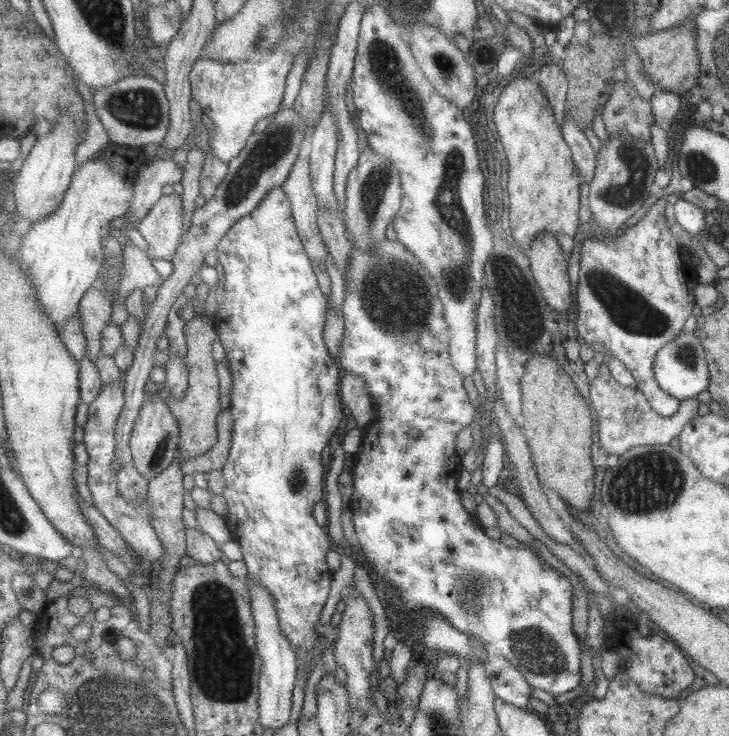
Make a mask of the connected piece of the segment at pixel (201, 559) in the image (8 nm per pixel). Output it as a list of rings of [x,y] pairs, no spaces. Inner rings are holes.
[[[198,526],[185,528],[185,535],[187,535],[187,557],[205,565],[225,560],[221,546],[217,545],[207,533],[203,533]]]

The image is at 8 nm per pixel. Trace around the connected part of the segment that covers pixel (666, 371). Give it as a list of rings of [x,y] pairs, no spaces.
[[[692,332],[679,333],[655,353],[653,376],[659,388],[667,395],[682,401],[695,398],[708,385],[705,351]]]

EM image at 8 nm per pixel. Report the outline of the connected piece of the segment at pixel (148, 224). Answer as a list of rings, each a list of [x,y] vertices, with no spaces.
[[[165,195],[139,224],[140,234],[149,244],[150,259],[172,261],[184,237],[185,208],[181,195]]]

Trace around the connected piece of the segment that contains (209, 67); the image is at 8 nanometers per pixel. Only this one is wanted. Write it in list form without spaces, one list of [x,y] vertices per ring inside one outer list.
[[[283,47],[269,52],[259,58],[249,58],[238,63],[225,64],[210,59],[199,59],[191,72],[192,93],[199,102],[203,112],[207,114],[215,124],[215,135],[211,138],[213,152],[225,162],[231,162],[247,144],[249,137],[253,134],[253,128],[259,120],[271,118],[282,110],[287,76],[293,68],[294,57],[291,52],[286,52]]]

